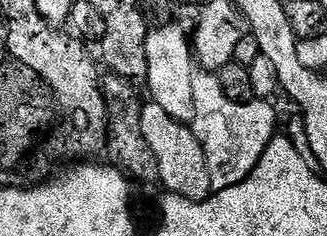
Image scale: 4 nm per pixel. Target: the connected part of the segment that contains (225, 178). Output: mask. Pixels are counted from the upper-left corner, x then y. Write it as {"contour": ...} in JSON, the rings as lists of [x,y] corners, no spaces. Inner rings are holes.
{"contour":[[[212,70],[197,71],[194,78],[194,118],[192,133],[206,154],[206,170],[210,170],[213,193],[242,182],[258,166],[262,154],[277,136],[276,112],[267,99],[246,101],[226,98],[219,75]]]}

